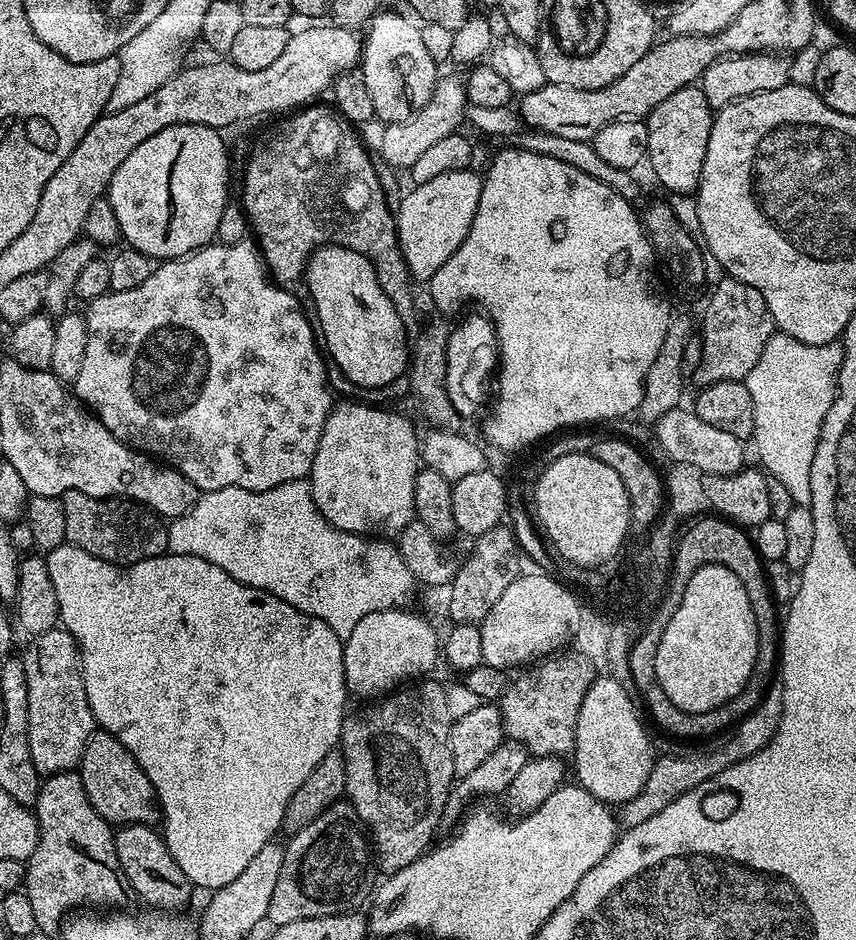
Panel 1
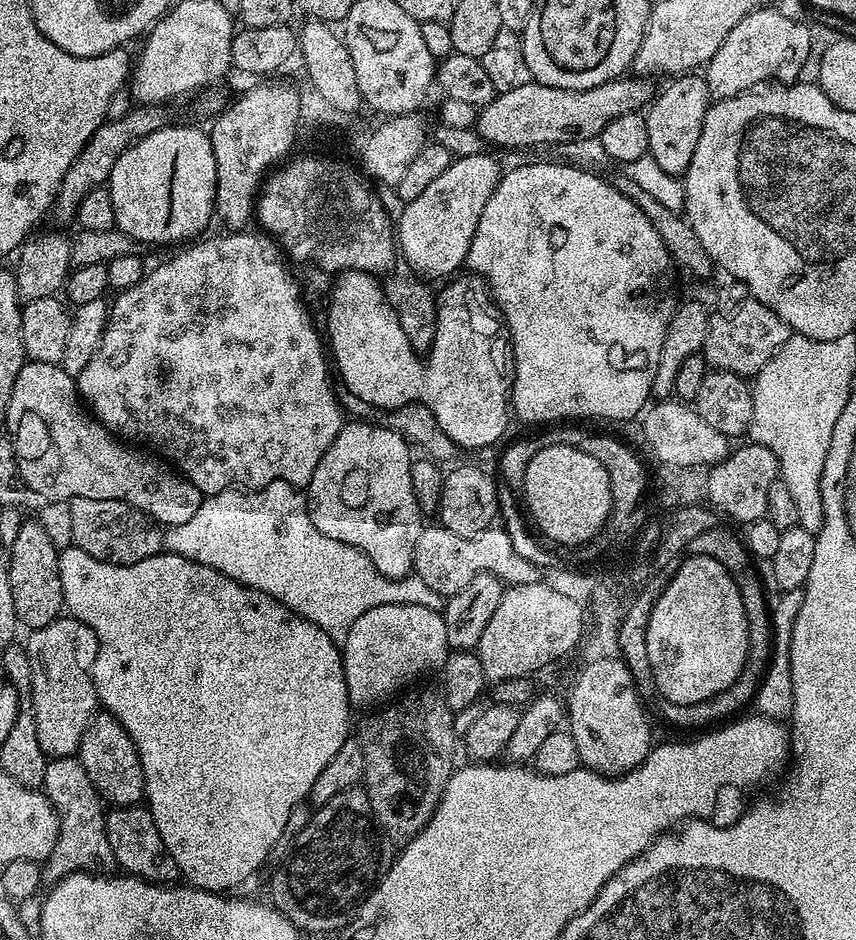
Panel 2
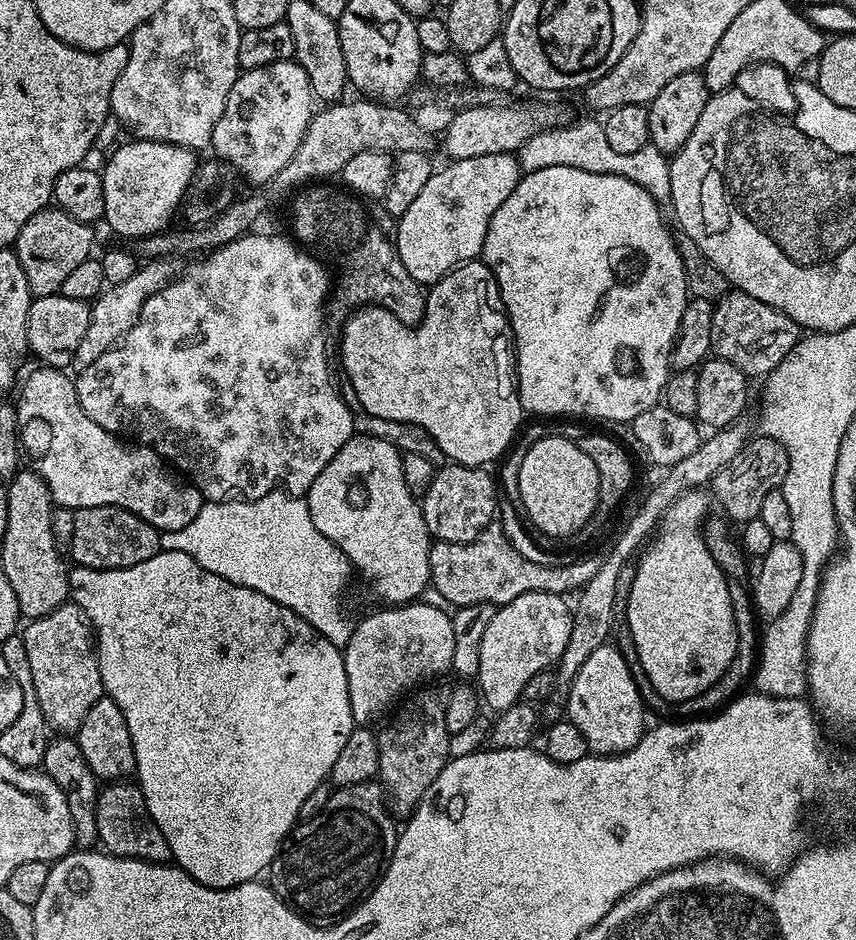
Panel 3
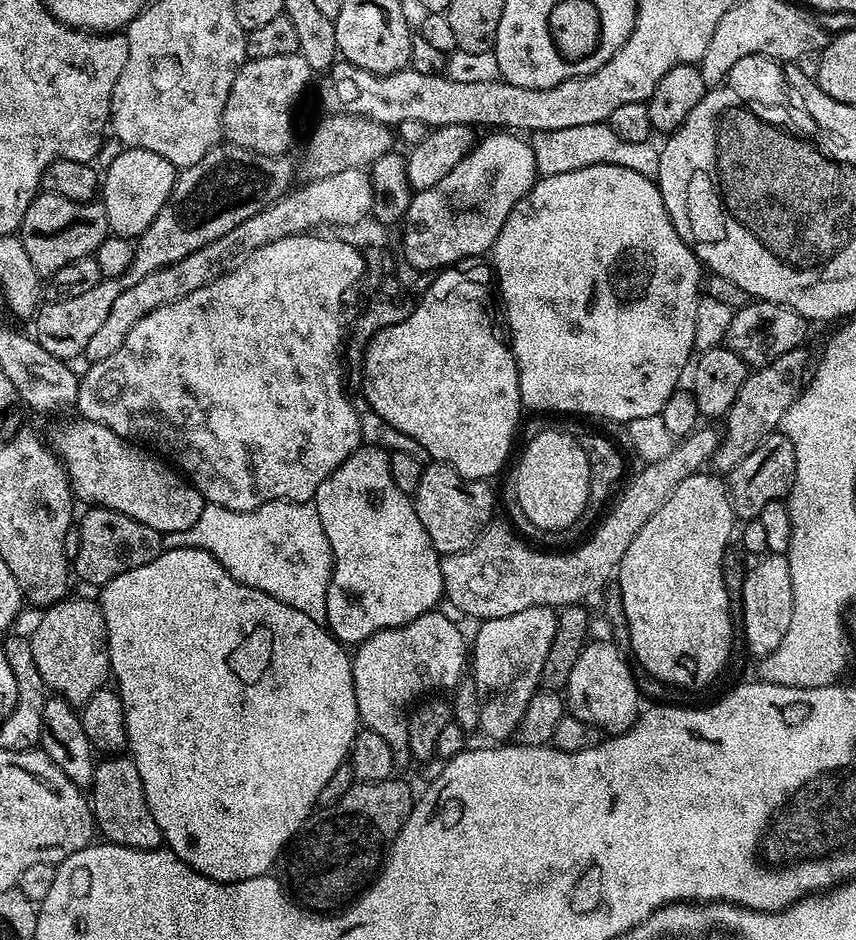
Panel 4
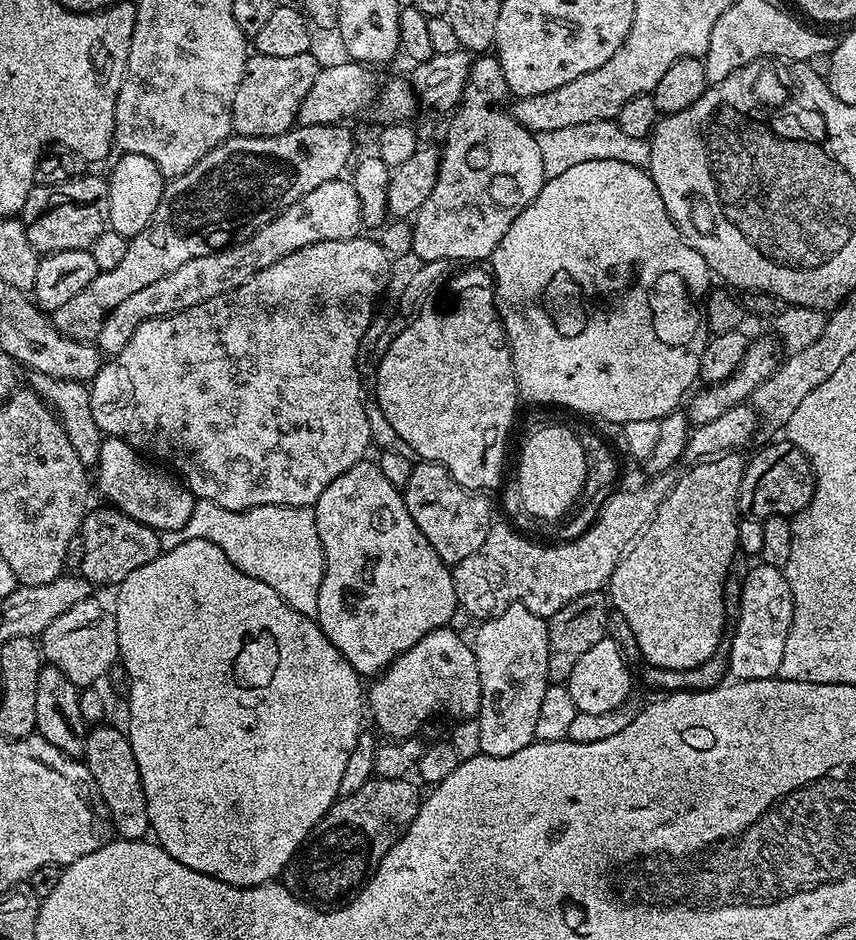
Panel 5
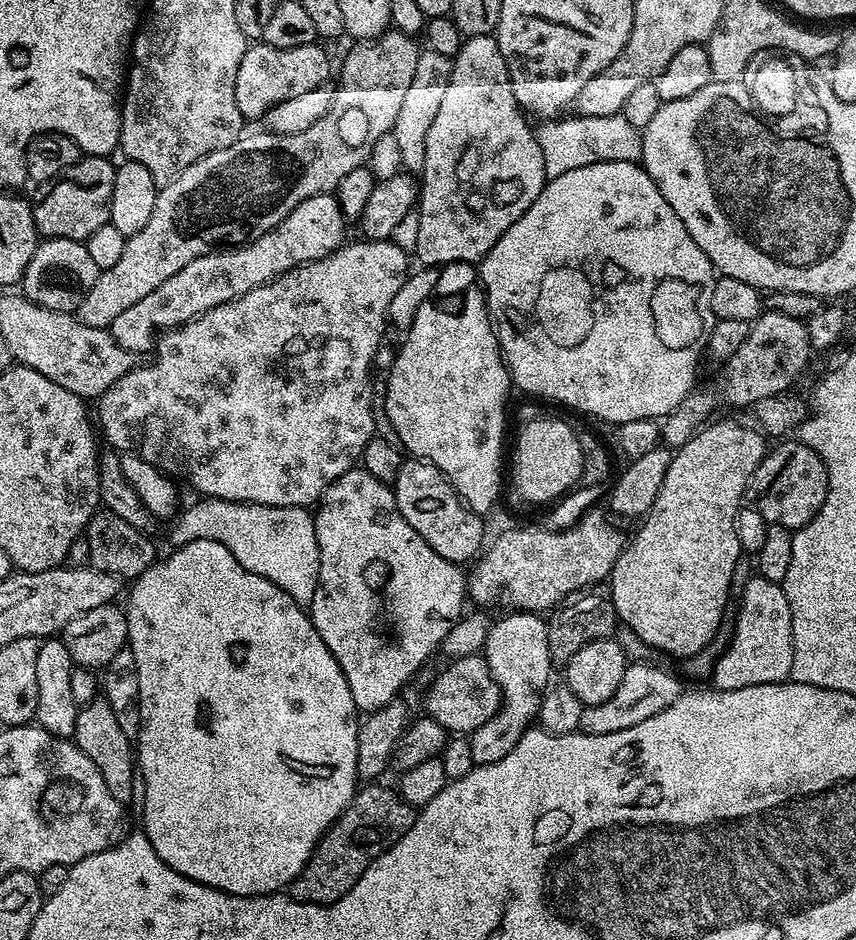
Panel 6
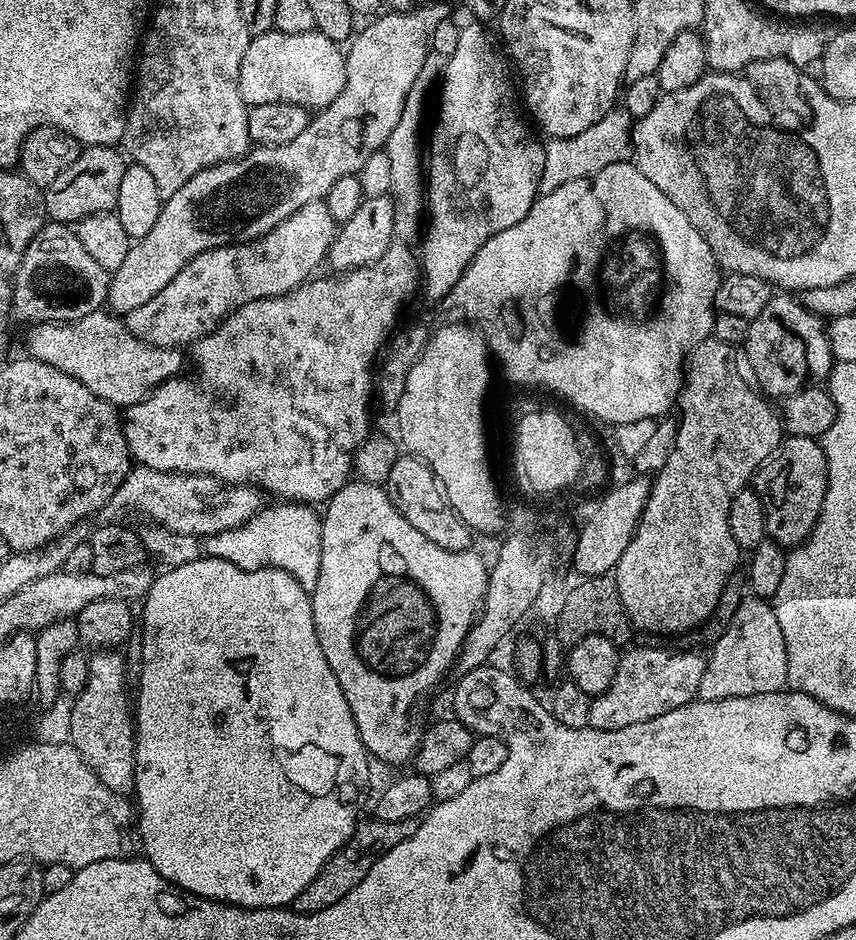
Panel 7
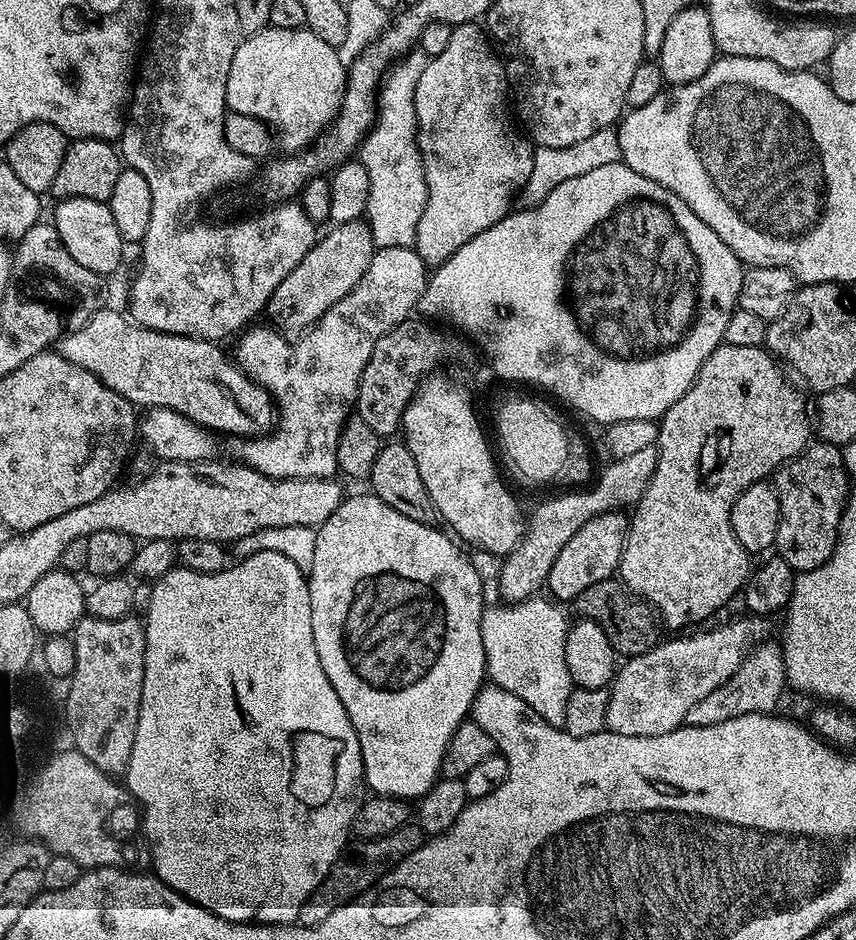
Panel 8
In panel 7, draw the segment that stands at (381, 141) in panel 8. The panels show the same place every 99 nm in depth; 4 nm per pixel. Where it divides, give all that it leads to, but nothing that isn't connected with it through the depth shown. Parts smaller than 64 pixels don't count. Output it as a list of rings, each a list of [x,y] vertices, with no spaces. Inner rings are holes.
[[[429,54],[425,58],[421,73],[405,98],[404,108],[398,124],[391,130],[388,141],[385,142],[382,151],[390,164],[390,184],[387,195],[392,198],[392,214],[394,224],[392,235],[397,241],[412,242],[417,239],[422,228],[422,213],[426,208],[426,176],[422,171],[422,136],[420,140],[420,119],[424,116],[424,91],[435,85],[438,73],[442,68],[441,57]]]

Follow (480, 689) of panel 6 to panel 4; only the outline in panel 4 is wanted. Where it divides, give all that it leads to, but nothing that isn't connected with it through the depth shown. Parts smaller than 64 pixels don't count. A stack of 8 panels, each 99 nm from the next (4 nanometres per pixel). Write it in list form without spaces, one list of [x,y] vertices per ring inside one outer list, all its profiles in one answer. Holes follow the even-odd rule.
[[[433,610],[406,626],[374,634],[351,653],[354,698],[358,702],[361,725],[380,734],[393,752],[408,752],[408,707],[429,694],[439,693],[436,692],[439,688],[455,689],[465,679],[470,664],[470,644],[460,632],[463,632],[461,625],[450,622],[439,610]]]

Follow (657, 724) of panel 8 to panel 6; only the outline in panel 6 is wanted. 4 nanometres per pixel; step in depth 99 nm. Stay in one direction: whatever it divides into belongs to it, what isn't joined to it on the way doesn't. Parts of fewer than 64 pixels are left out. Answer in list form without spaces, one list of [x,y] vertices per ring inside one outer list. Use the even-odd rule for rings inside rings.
[[[643,662],[629,663],[628,668],[622,674],[622,682],[618,690],[606,698],[601,704],[587,705],[582,714],[582,722],[579,731],[586,734],[610,734],[618,730],[626,730],[626,726],[638,726],[638,722],[646,722],[646,718],[654,718],[654,714],[662,714],[666,706],[674,706],[682,695],[681,677],[675,671],[660,668],[656,664]]]

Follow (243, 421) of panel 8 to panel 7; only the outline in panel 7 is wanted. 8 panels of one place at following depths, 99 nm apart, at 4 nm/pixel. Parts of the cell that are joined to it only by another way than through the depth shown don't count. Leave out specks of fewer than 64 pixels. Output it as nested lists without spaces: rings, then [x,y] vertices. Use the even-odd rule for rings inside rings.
[[[108,310],[91,312],[71,322],[33,324],[27,332],[27,355],[78,378],[98,398],[117,406],[134,404],[163,380],[173,379],[181,371],[180,363],[186,360],[180,348],[159,348],[142,342],[119,315]]]

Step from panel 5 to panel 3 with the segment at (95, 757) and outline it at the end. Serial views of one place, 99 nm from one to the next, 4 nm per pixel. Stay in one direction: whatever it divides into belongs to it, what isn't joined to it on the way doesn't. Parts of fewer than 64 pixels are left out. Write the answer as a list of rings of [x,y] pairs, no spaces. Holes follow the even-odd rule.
[[[108,782],[99,789],[96,798],[96,835],[99,847],[113,856],[149,860],[155,864],[167,864],[172,860],[170,846],[166,846],[162,830],[158,830],[154,818],[150,818],[146,798],[136,782]]]

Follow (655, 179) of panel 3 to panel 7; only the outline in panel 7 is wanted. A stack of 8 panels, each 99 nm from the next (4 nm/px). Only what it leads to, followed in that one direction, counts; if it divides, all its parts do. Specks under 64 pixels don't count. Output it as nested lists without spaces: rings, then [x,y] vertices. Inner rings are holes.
[[[613,106],[609,112],[592,126],[574,134],[572,138],[549,139],[544,144],[546,162],[542,166],[542,178],[539,191],[541,193],[558,190],[558,186],[566,186],[566,182],[574,182],[574,178],[592,176],[598,170],[606,170],[606,166],[627,164],[633,159],[632,115],[622,106]]]

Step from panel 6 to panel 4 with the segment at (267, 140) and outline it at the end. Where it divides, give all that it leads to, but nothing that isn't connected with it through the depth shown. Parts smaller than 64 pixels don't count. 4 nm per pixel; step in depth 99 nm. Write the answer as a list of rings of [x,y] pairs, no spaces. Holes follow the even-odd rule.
[[[227,142],[211,148],[202,162],[194,162],[194,166],[177,175],[170,198],[158,210],[158,218],[135,241],[136,253],[130,270],[117,280],[100,280],[94,290],[81,296],[41,303],[34,317],[34,339],[59,360],[72,362],[75,356],[83,357],[86,346],[90,346],[90,337],[106,322],[110,306],[114,306],[122,290],[134,286],[134,282],[142,282],[146,274],[176,264],[186,254],[194,254],[194,250],[202,250],[202,246],[229,236],[238,226],[251,222],[254,214],[265,212],[288,195],[294,184],[292,179],[298,176],[297,165],[296,168],[292,165],[290,157],[258,154]]]

